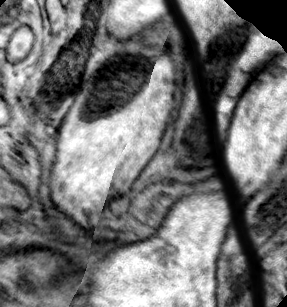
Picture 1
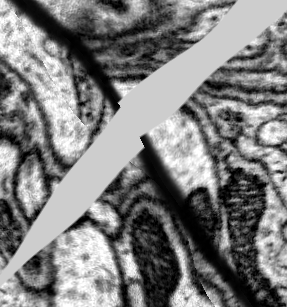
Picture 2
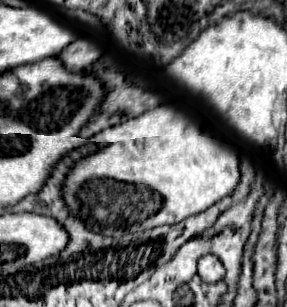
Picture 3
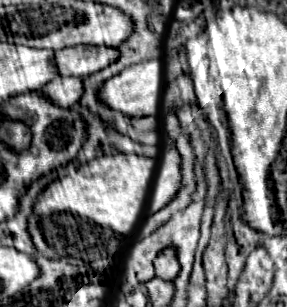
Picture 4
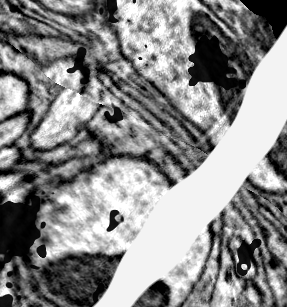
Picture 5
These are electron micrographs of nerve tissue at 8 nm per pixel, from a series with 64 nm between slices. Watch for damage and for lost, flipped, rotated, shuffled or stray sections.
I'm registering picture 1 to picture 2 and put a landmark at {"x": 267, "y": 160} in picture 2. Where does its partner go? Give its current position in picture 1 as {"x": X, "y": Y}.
{"x": 22, "y": 93}

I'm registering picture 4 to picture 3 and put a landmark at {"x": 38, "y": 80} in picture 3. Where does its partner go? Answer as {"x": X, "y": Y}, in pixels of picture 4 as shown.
{"x": 43, "y": 108}

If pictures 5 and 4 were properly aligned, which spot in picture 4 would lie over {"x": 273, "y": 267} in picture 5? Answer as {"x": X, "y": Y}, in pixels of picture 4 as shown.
{"x": 194, "y": 279}

